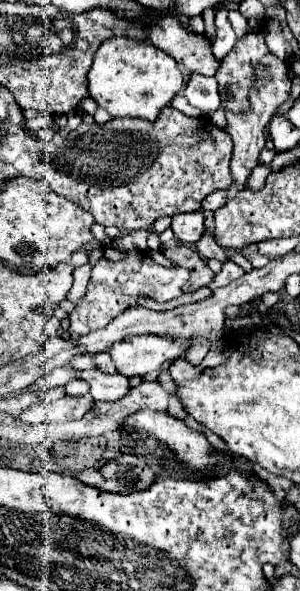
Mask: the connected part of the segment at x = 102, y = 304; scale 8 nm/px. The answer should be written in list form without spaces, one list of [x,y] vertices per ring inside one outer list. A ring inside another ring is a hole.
[[[121,251],[125,257],[119,261],[109,261],[105,257],[99,259],[99,263],[91,269],[91,279],[87,285],[87,293],[83,299],[79,299],[69,313],[69,333],[71,335],[87,335],[93,329],[105,327],[111,323],[117,313],[125,311],[127,307],[137,305],[139,295],[149,295],[155,301],[171,301],[181,295],[181,285],[189,279],[189,271],[181,267],[161,267],[153,263],[153,259],[139,251]]]

